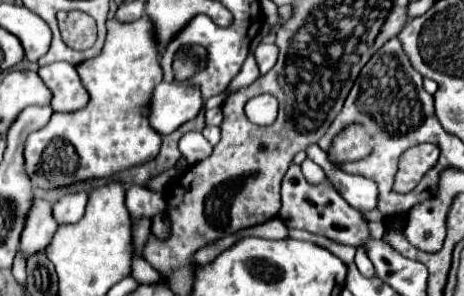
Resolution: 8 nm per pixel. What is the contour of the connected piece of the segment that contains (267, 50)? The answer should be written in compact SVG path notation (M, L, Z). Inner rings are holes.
M259 43L259 47L255 49L255 61L259 65L261 75L265 75L277 61L277 45L267 45L267 43Z

